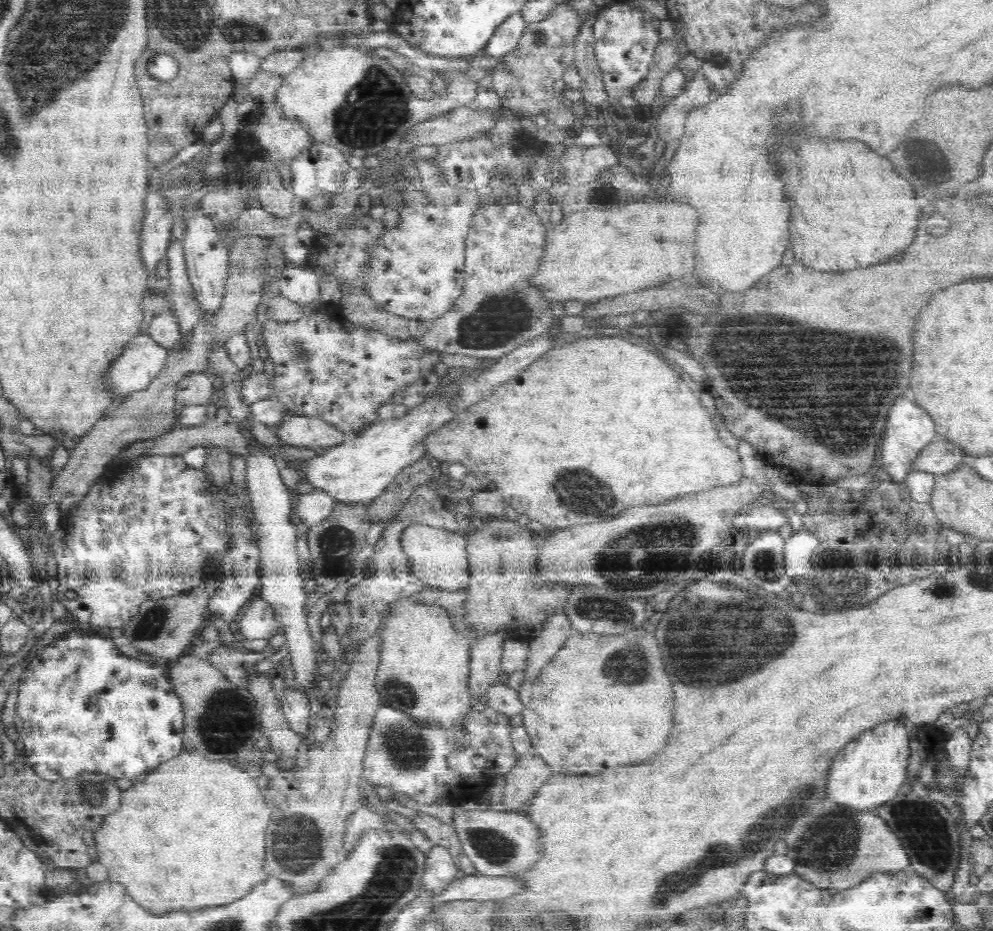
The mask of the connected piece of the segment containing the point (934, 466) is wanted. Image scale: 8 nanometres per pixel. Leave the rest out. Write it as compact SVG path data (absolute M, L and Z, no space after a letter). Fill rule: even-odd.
M937 437L922 447L914 458L908 460L908 467L912 471L924 471L934 475L952 471L967 459L969 458L963 454L962 449Z

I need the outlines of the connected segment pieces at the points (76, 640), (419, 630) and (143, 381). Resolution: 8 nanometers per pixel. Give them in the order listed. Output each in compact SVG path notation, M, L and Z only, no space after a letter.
M86 628L75 629L66 635L66 638L57 638L38 651L38 654L27 663L26 670L22 672L15 687L18 691L16 712L17 723L15 728L20 731L24 743L24 753L27 762L41 776L48 780L56 778L76 778L88 772L103 773L114 778L137 777L138 774L158 768L162 762L178 756L183 750L183 718L182 705L176 696L170 682L169 669L162 664L142 662L129 658L120 653L110 638L90 635Z
M404 599L392 606L388 618L382 621L382 662L377 669L376 688L384 705L408 715L415 724L439 728L441 732L458 733L464 730L465 718L472 711L474 696L469 686L470 642L454 632L447 612L442 608L428 608Z
M140 330L124 347L123 353L113 362L107 374L109 386L120 396L134 390L144 390L164 368L169 349Z

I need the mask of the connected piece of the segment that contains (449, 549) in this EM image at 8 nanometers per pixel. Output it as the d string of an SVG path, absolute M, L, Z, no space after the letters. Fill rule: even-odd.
M410 522L402 528L399 541L402 551L408 557L412 574L428 587L456 590L469 586L465 530L448 531Z

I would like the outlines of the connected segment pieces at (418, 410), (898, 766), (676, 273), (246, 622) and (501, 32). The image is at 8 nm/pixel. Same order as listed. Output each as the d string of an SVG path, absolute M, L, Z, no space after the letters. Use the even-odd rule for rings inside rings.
M443 385L438 391L428 404L409 409L404 418L374 422L345 437L340 444L326 448L323 454L300 462L296 468L298 474L306 478L306 482L312 484L314 489L323 490L334 500L367 504L370 499L382 494L382 490L396 478L400 468L410 466L416 458L426 453L420 443L424 434L453 417L445 398L447 387Z
M900 718L890 720L890 722L876 722L877 724L862 732L856 740L848 742L836 756L832 768L829 770L828 778L828 796L836 802L850 802L850 806L864 810L864 808L872 809L878 804L884 803L890 798L898 795L900 786L906 782L907 766L909 764L909 756L911 755L911 730L906 722Z
M654 198L632 200L628 204L616 204L610 208L582 208L557 218L557 227L547 234L546 254L533 282L546 290L552 301L577 299L596 300L614 294L628 293L640 288L660 286L672 279L686 280L686 274L696 264L696 226L700 222L698 212L688 206L658 202Z
M262 597L254 600L242 614L243 618L240 621L239 627L246 639L269 639L282 628L282 623L280 623L276 611Z
M516 10L514 14L510 14L500 22L495 33L492 35L491 41L485 48L485 53L495 58L500 58L506 52L516 48L516 42L520 40L524 28L526 28L526 19L520 10Z

